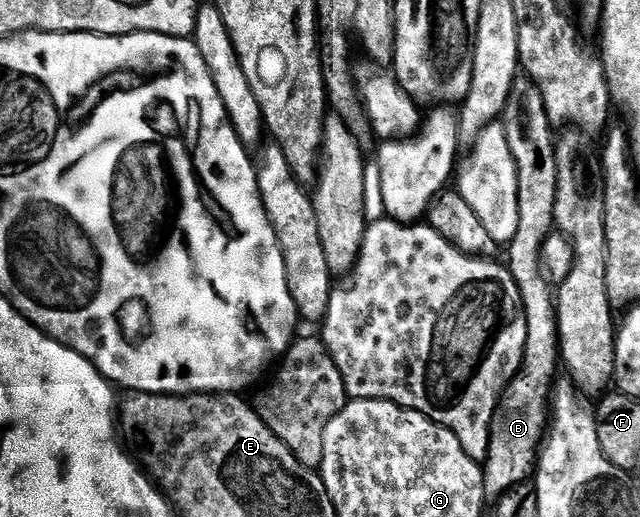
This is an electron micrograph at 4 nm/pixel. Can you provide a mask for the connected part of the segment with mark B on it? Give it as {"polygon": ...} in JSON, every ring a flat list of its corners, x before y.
{"polygon":[[527,75,517,76,510,87,508,105,505,107,502,124,506,131,506,139,510,143,510,155,514,155,516,174,518,175,518,231,514,239,507,242,508,261,506,268,511,271,512,278,520,292,526,315,526,351,524,362,520,370,500,397,500,405,496,409,495,419,492,421,492,435,490,437,490,451,487,461,483,462,484,496,488,499,499,499,509,493,517,485,523,485,535,474,538,468,540,450,546,440,546,430,550,425,550,402,554,386,558,380,556,367,561,366,560,332,556,326,556,303,553,286,540,274,540,251,542,243,554,231,556,216,554,215,554,199,558,193,558,159,556,158,556,137,554,126,548,118,546,103,542,91]]}

